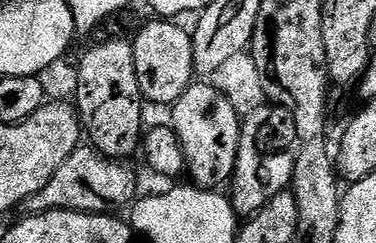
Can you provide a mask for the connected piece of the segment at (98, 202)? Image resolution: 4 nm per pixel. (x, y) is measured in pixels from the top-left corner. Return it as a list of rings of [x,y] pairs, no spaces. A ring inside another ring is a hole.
[[[82,144],[75,152],[71,152],[67,160],[63,160],[63,164],[59,164],[59,172],[55,172],[55,176],[51,176],[51,180],[39,192],[35,192],[35,196],[23,203],[24,213],[30,215],[52,210],[74,210],[84,214],[120,215],[120,210],[128,211],[138,197],[137,174],[129,165],[125,160],[105,158],[92,146]]]

